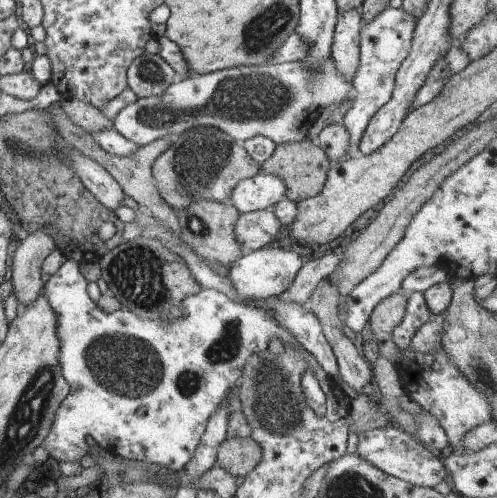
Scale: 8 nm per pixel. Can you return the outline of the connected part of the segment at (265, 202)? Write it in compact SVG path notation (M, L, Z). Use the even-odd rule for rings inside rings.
M260 170L256 176L242 179L231 192L231 204L237 211L249 213L270 209L286 194L285 182L276 175Z

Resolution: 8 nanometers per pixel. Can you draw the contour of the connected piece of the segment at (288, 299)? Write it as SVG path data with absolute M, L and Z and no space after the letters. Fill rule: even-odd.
M335 251L322 258L305 261L292 284L279 295L279 299L286 303L307 306L309 298L315 293L319 284L336 270L342 255Z

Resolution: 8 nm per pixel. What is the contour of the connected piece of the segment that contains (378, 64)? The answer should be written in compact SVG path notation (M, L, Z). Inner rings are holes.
M386 7L372 22L364 23L360 35L360 66L352 82L352 106L344 115L342 124L350 133L350 146L346 159L359 149L359 142L372 120L372 116L392 98L395 76L410 54L412 37L417 21L404 9Z

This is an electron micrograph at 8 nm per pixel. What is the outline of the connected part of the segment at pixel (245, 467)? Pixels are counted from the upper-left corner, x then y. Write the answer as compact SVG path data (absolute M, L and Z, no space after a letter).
M252 438L225 439L217 452L217 464L234 476L244 478L263 459L261 446Z

